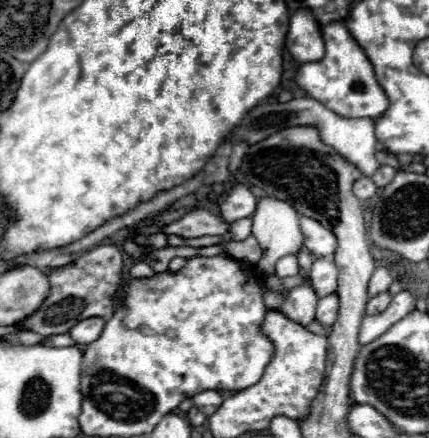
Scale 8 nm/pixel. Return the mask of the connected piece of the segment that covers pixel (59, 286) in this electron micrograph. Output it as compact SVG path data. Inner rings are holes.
M97 246L85 254L81 254L77 260L51 270L49 274L49 294L43 300L41 308L35 310L31 316L21 320L17 326L29 332L37 332L41 336L53 336L53 334L65 334L69 332L77 322L101 316L109 320L115 310L115 294L121 282L121 252L117 246Z

